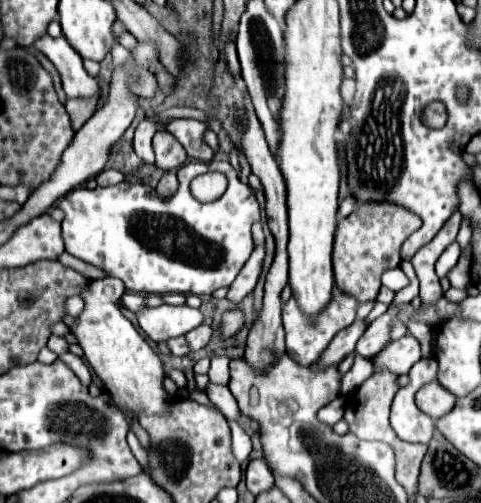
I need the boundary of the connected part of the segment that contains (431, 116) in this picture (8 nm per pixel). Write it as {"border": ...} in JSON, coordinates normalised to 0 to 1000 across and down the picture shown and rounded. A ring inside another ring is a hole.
{"border":[[[915,203],[890,207],[890,215],[881,215],[881,223],[877,223],[877,239],[894,254],[919,254],[927,247],[927,235],[931,235],[927,215]]]}

